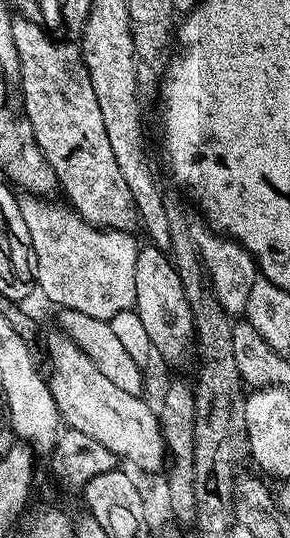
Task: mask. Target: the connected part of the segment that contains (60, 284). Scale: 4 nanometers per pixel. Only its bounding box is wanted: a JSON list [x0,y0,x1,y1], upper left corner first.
[19,196,139,322]

